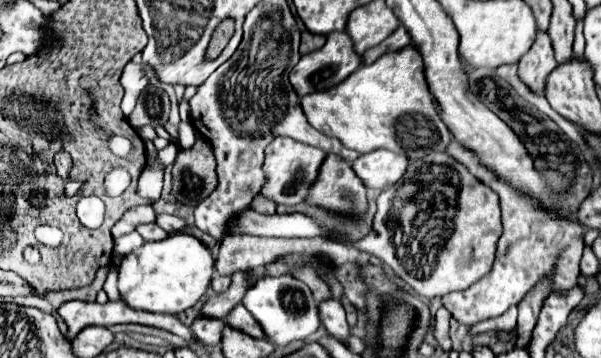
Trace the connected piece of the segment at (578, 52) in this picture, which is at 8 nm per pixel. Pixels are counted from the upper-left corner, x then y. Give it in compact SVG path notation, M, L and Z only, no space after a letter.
M577 22L577 28L575 28L575 39L573 42L573 56L575 58L582 58L585 49L585 38L583 36L583 24Z

